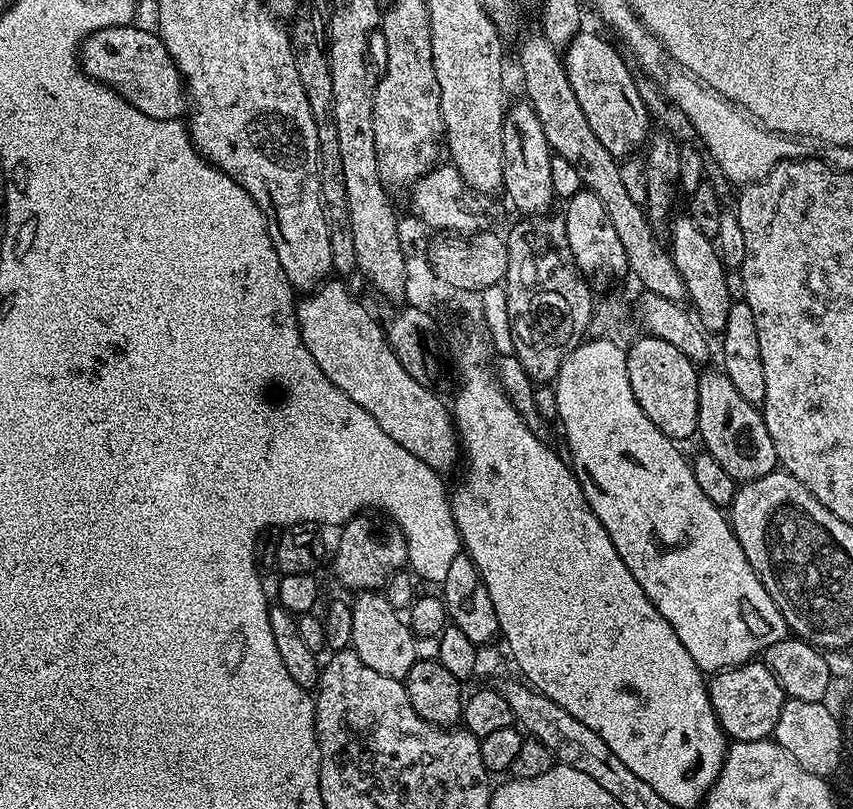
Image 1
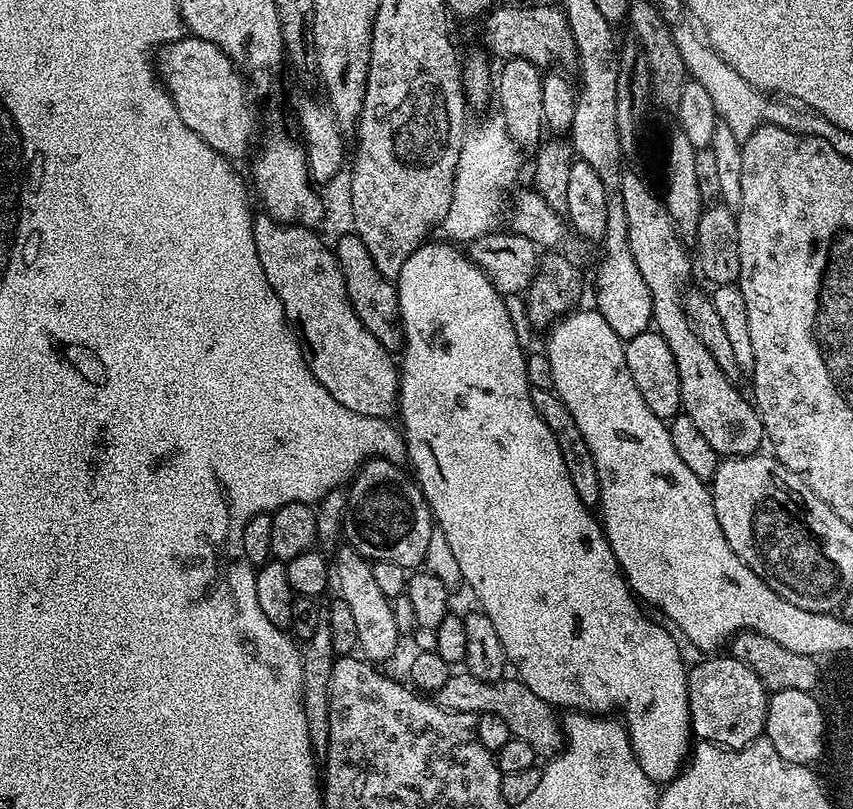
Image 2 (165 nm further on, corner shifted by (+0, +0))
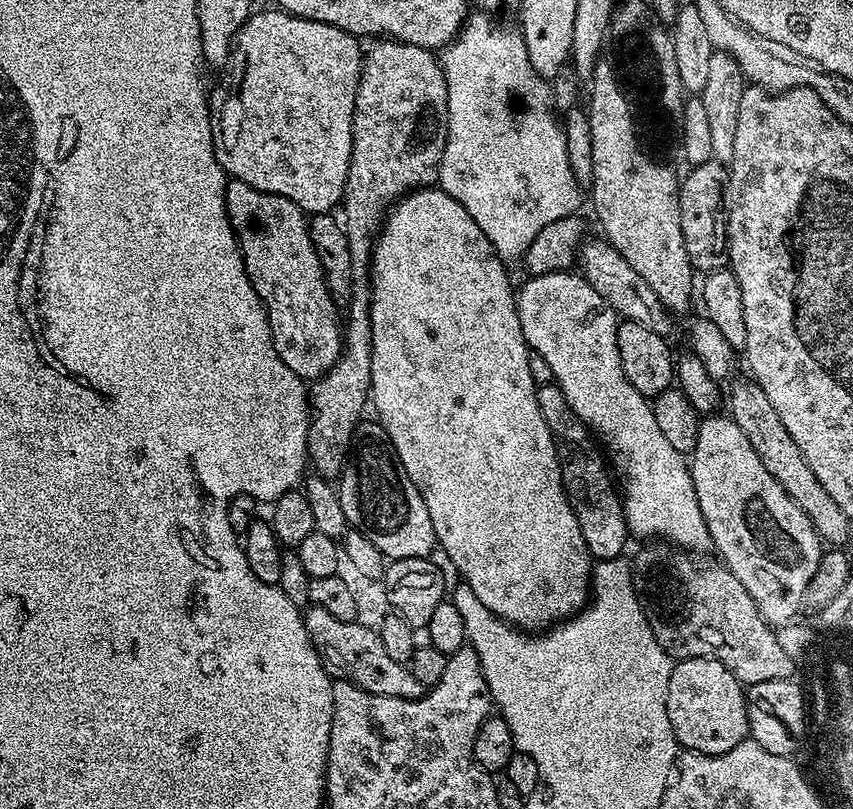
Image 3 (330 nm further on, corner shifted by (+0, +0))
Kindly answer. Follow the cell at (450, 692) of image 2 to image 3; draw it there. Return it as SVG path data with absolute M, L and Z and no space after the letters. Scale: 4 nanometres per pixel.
M315 606L309 607L303 613L306 634L310 634L310 642L314 650L320 655L322 666L327 670L333 681L348 680L354 686L366 690L370 694L378 694L386 698L406 698L416 700L425 695L426 685L414 678L407 664L394 662L382 646L379 631L368 629L351 620L342 622L326 610Z

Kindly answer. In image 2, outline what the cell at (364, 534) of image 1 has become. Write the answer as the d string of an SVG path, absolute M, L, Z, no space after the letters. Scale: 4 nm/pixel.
M383 458L367 460L360 467L347 489L348 511L344 513L342 532L347 543L368 560L394 562L412 570L428 559L434 521L419 484L400 467L399 463Z

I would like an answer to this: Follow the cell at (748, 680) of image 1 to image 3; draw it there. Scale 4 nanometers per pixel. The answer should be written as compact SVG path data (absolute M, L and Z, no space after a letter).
M686 658L673 663L670 686L666 690L666 714L670 714L670 726L674 726L677 745L690 752L711 756L726 754L726 750L734 750L734 746L750 736L750 713L745 685L738 678L734 678L734 674L730 674L730 670L722 666L722 662L714 658Z

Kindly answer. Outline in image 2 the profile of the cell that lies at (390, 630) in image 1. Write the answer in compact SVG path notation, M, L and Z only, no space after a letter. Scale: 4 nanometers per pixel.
M340 546L335 549L334 555L334 584L340 587L339 599L350 606L358 629L358 648L363 659L369 662L388 660L396 652L400 644L402 633L394 618L393 601L386 594L382 594L374 579L373 561L368 560L358 550L351 546Z

